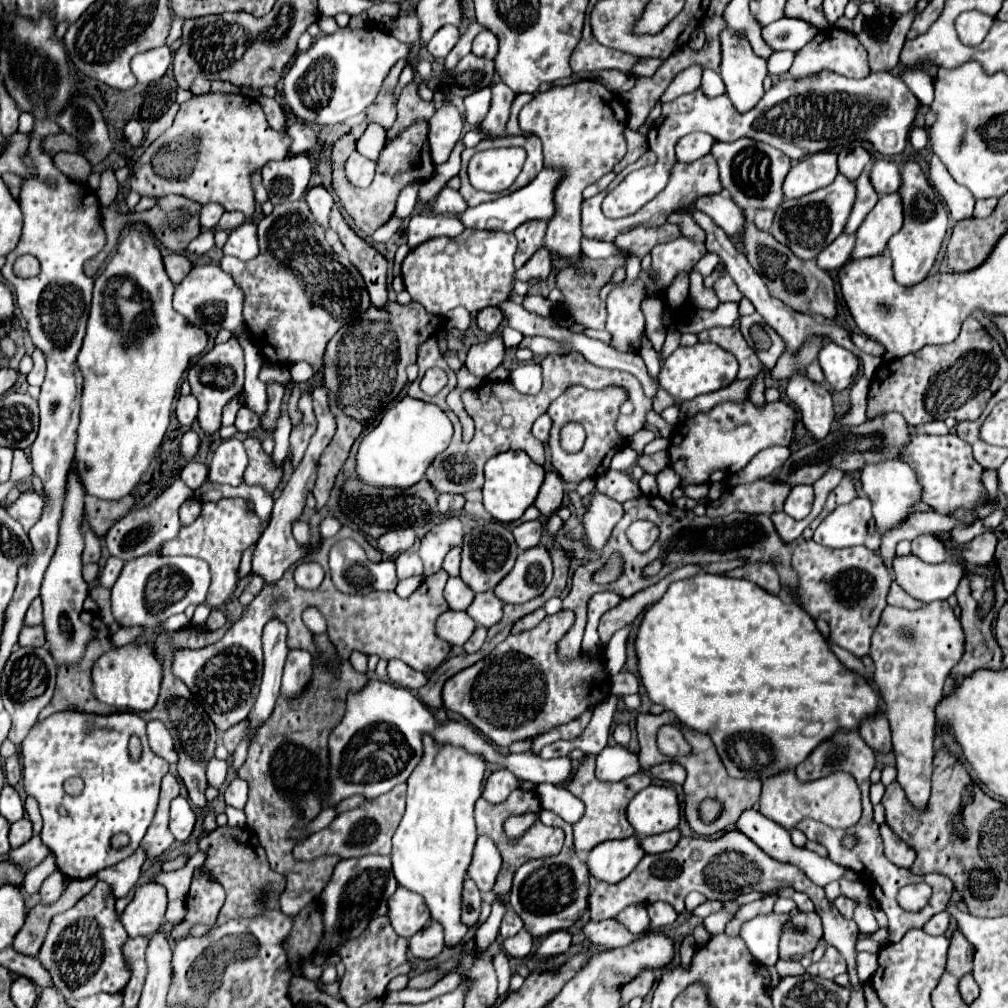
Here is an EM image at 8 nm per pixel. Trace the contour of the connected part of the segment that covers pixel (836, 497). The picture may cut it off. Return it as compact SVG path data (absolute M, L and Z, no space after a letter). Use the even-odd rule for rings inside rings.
M844 478L832 492L830 492L830 496L828 496L828 500L826 500L826 506L824 506L824 510L818 514L818 518L806 528L806 532L802 534L802 538L804 540L810 540L812 538L812 534L814 534L814 530L816 530L816 526L836 508L836 506L840 506L840 504L848 504L848 502L852 502L856 498L856 492L854 492L854 484L852 484L852 480L850 478Z

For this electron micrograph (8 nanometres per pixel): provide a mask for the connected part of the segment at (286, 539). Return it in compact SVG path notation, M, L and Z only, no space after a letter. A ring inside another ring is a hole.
M320 386L320 388L314 388L314 412L316 412L316 420L318 420L318 430L316 434L312 436L312 442L302 458L302 462L298 464L298 468L294 470L292 478L288 480L288 484L284 486L280 498L274 502L274 510L272 510L272 518L270 518L270 524L268 528L262 532L260 540L258 540L258 546L254 550L254 558L252 558L252 570L254 574L258 574L266 584L276 584L282 574L286 572L286 568L290 568L294 562L302 560L306 556L306 552L296 544L294 536L292 536L292 524L302 516L302 510L306 506L306 498L308 494L312 492L314 488L314 482L316 482L316 466L318 466L318 460L324 452L324 448L330 444L334 432L336 432L336 424L334 424L334 414L330 412L330 404L328 404L328 392Z

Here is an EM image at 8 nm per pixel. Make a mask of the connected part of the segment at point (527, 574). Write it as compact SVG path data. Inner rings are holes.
M534 546L524 550L510 576L494 588L494 594L506 604L524 604L528 600L538 598L552 580L552 562L546 546Z

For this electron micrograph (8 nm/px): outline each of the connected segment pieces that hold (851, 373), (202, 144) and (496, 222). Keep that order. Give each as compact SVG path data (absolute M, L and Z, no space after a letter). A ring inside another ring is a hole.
M826 344L826 348L818 354L818 360L826 382L834 390L844 390L854 384L858 374L858 358L850 350L836 344Z
M202 94L182 104L172 128L154 140L134 166L130 188L140 196L180 194L200 204L218 202L228 212L240 210L246 218L254 214L256 202L250 174L270 160L288 154L290 138L268 126L260 104L242 94Z
M544 168L524 188L520 188L520 190L508 194L508 196L500 196L492 202L486 202L486 204L480 204L480 206L474 206L474 208L466 208L462 214L458 214L458 218L464 224L464 228L504 230L504 232L512 232L528 220L550 220L552 214L554 214L554 188L556 188L558 180L560 180L560 172Z

